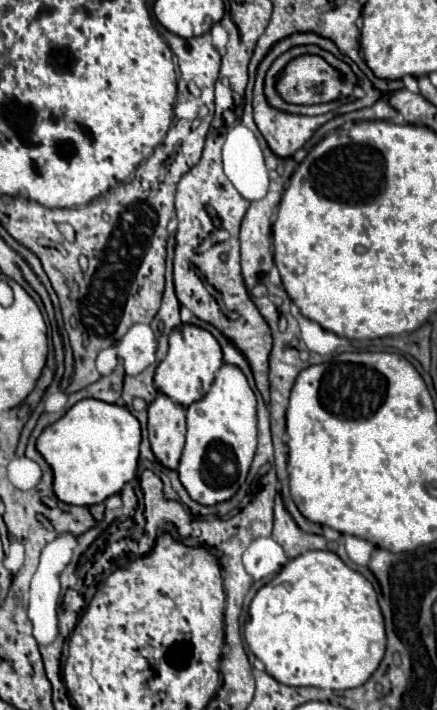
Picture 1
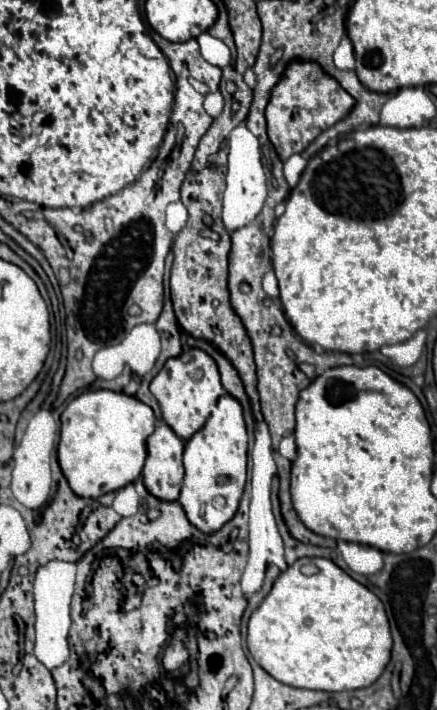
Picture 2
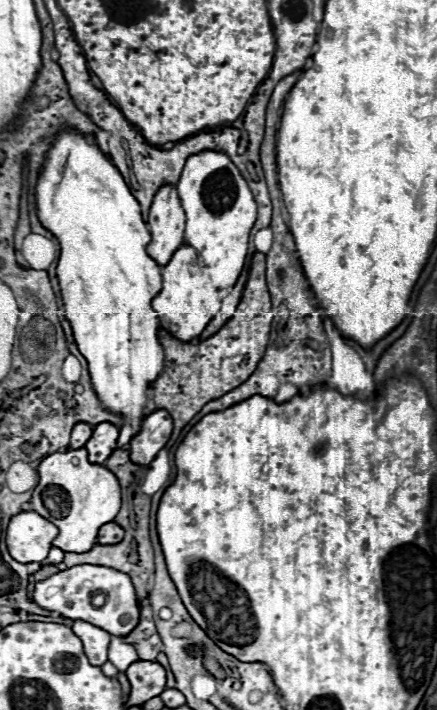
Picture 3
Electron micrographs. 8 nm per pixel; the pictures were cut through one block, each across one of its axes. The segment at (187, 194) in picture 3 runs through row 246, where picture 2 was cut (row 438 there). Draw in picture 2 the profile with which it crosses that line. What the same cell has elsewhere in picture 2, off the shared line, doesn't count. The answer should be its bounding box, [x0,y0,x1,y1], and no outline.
[178,394,248,534]

